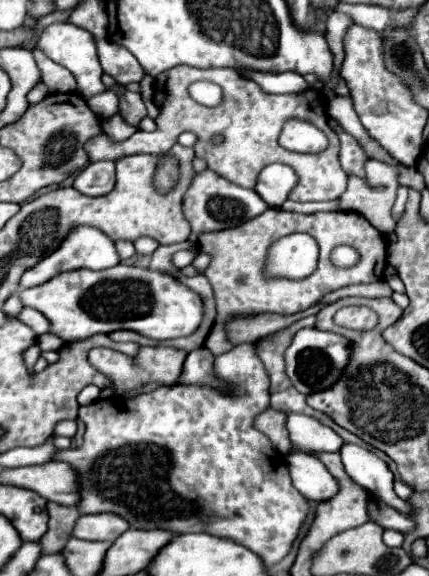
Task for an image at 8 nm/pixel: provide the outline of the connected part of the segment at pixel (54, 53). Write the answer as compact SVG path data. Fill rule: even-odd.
M63 22L63 24L51 24L43 30L39 42L37 42L37 48L43 50L53 62L65 66L77 80L77 92L89 100L91 96L95 94L101 94L107 90L107 86L101 82L101 64L99 64L99 58L97 58L97 52L95 52L95 40L93 36L83 30L83 28L77 28L69 22Z

